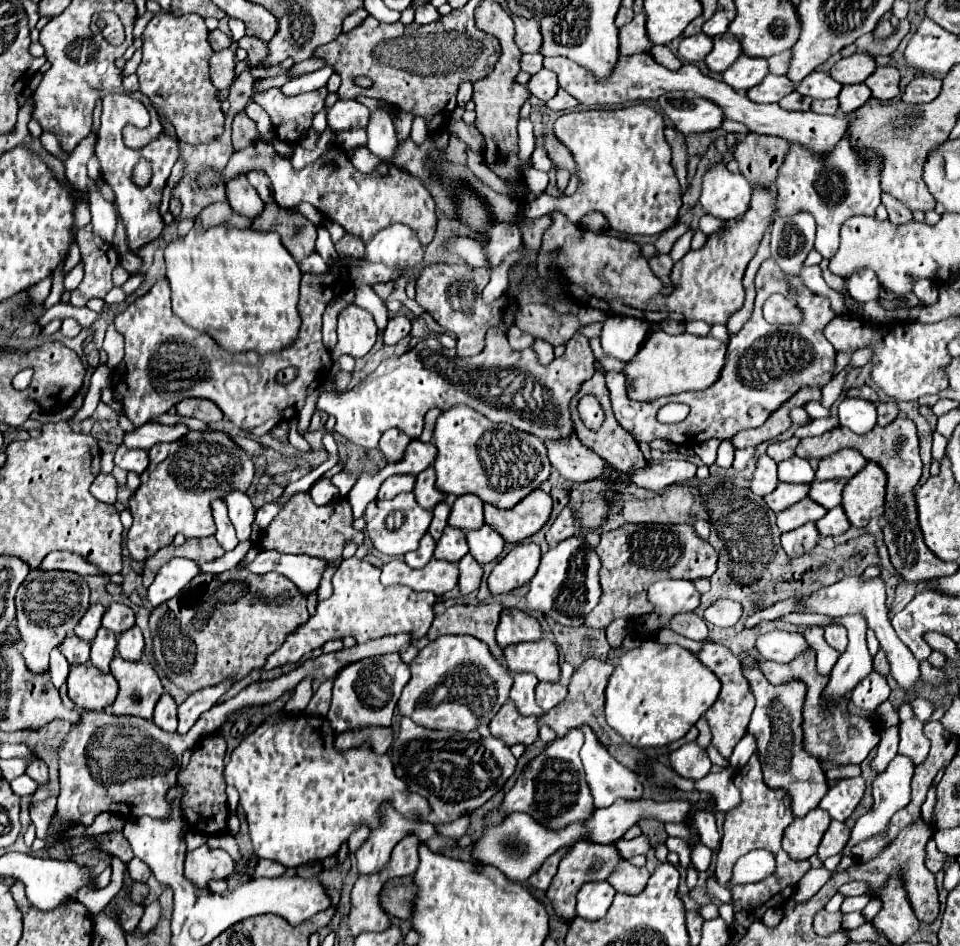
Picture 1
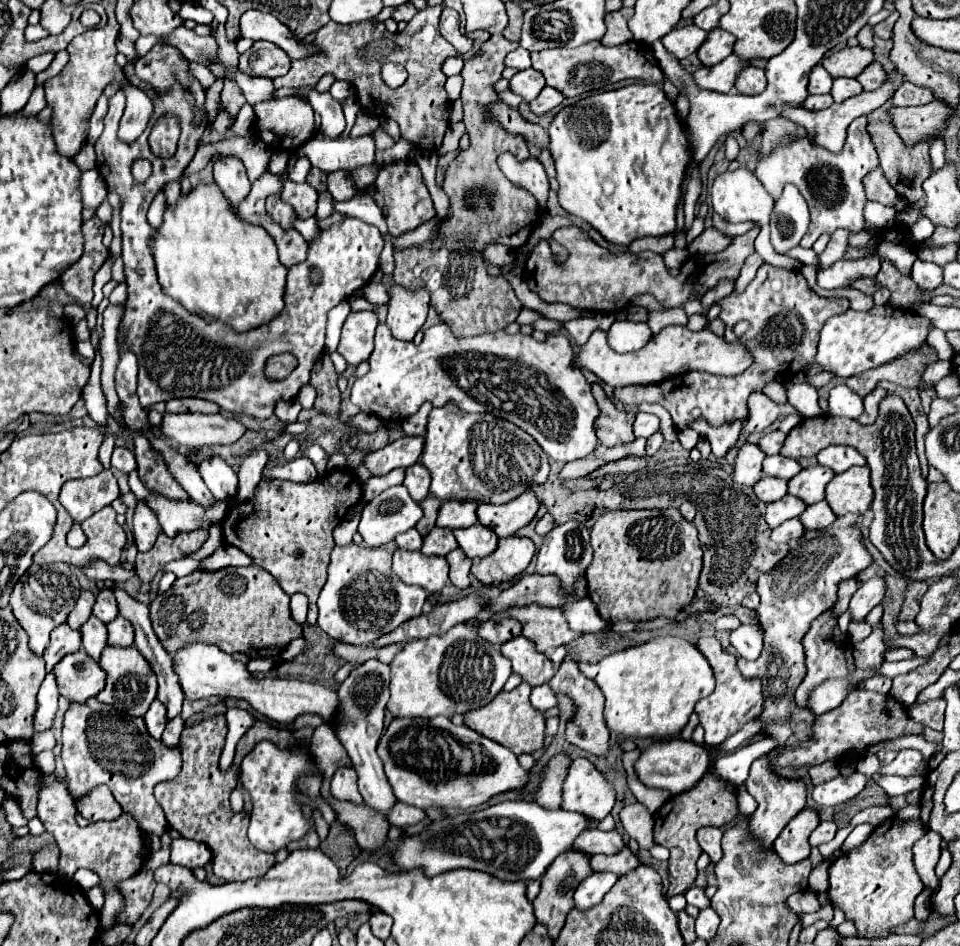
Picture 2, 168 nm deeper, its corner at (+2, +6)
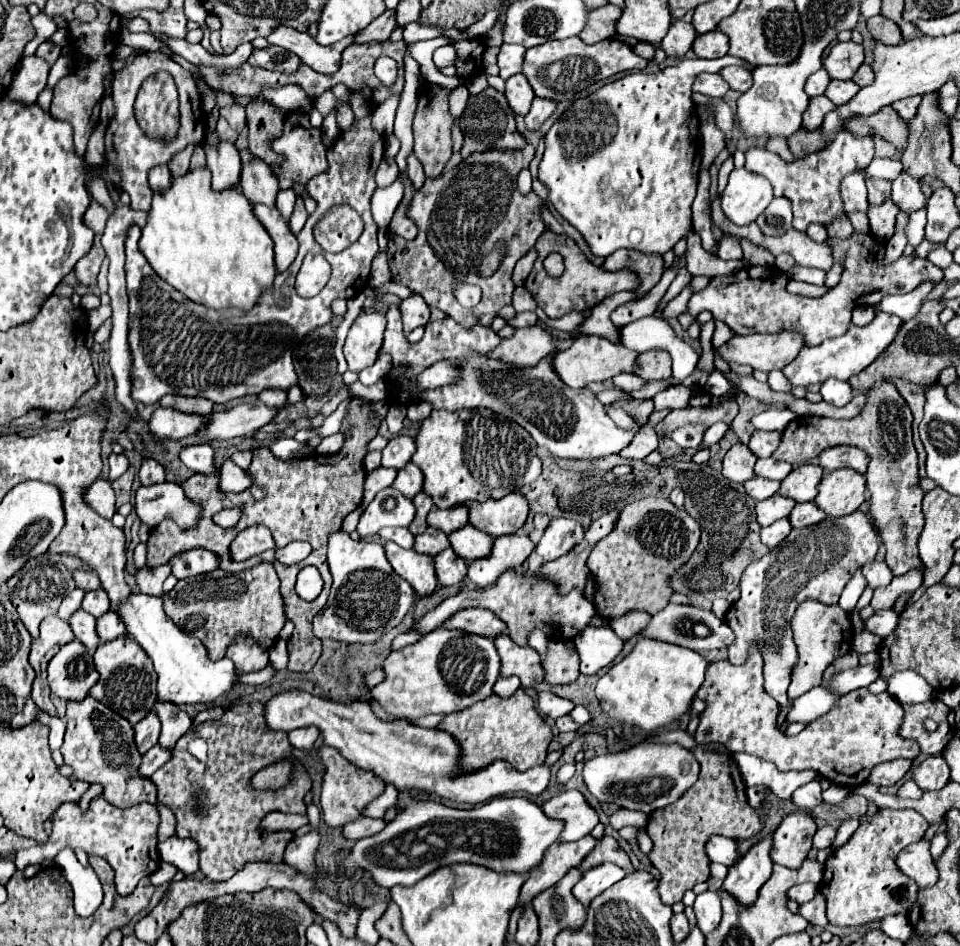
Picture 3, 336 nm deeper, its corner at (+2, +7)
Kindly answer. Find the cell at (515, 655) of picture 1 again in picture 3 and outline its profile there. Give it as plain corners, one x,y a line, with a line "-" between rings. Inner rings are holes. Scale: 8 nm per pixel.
504,633
496,635
494,645
500,655
500,677
516,675
524,689
530,689
544,681
544,669
540,665
538,651
516,645

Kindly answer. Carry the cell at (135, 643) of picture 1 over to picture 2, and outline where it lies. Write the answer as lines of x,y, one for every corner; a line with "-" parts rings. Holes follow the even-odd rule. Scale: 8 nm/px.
118,616
116,620
112,620
108,624
108,644
110,646
134,646
134,632
132,632
132,624
128,624
128,620
124,620
122,616

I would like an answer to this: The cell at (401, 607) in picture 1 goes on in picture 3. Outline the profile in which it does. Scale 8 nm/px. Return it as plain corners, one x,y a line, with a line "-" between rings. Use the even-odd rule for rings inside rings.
334,531
328,539
328,565
334,583
326,607
314,619
318,639
374,643
386,631
394,629
414,603
414,589
394,573
384,547
378,543
354,541
346,531

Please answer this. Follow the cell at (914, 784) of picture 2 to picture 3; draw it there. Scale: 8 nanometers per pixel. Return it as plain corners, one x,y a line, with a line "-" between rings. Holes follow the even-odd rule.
814,779
812,783
806,783
802,787
798,787
794,793
792,793
792,799
796,809
800,811
810,811
814,809
816,805
822,803
822,789
820,789
820,783

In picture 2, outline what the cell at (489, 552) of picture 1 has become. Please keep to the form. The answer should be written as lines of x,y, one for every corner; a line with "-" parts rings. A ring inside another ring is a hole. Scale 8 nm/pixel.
482,524
454,530
454,536
468,558
486,558
498,548
496,532
492,532
492,528

